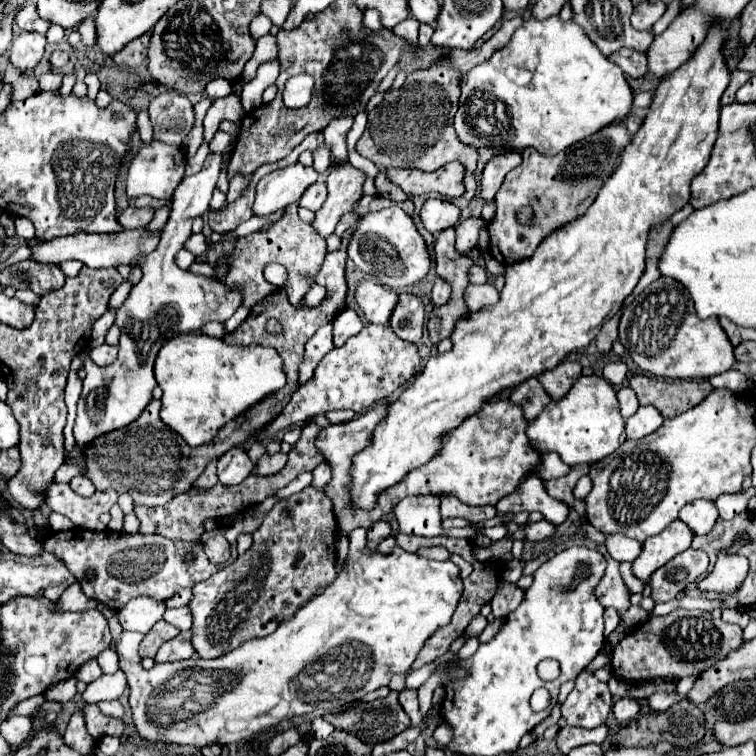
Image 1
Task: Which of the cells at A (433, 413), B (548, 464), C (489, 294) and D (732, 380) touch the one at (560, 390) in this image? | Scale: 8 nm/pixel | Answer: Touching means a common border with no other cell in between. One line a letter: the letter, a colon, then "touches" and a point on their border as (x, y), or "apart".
A: touches (549, 369)
B: apart
C: apart
D: apart

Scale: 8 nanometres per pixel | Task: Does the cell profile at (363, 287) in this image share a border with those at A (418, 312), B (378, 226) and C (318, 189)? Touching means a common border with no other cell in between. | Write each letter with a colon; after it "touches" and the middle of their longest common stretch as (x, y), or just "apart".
A: touches (394, 308)
B: touches (382, 284)
C: apart

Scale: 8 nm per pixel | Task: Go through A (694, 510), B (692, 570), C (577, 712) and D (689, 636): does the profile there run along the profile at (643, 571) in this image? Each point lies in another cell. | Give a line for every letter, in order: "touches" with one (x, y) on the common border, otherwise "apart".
A: touches (686, 525)
B: touches (668, 561)
C: apart
D: apart

